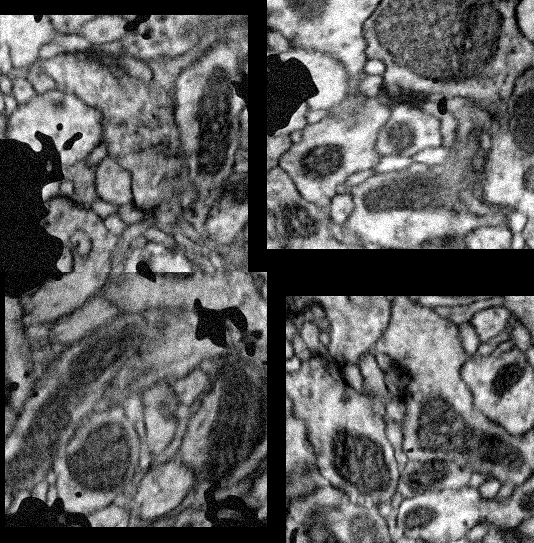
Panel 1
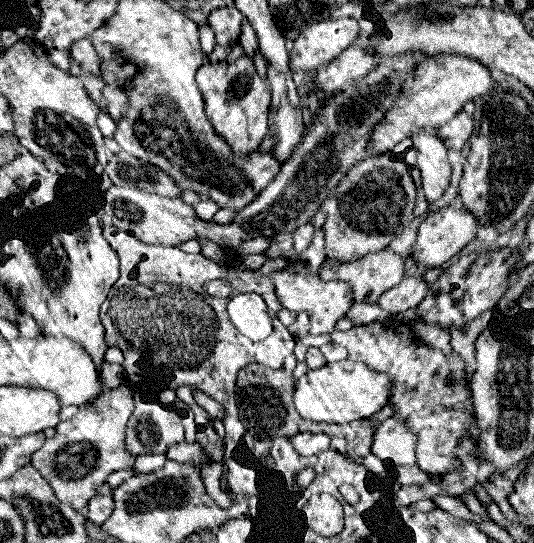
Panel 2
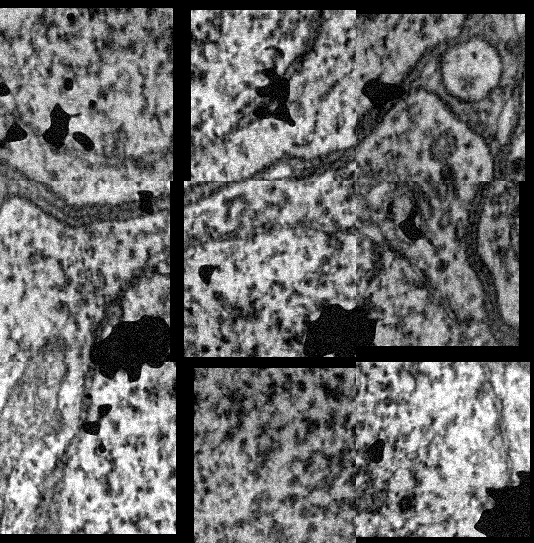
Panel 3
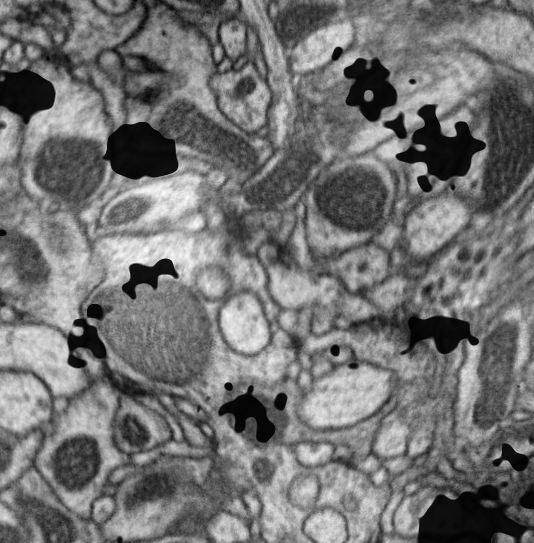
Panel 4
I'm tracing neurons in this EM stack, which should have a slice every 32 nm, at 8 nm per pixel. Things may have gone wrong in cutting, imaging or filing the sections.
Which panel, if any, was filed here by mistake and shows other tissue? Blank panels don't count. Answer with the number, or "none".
3

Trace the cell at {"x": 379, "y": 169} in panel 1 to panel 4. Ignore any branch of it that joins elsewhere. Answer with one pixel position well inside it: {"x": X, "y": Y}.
{"x": 144, "y": 458}

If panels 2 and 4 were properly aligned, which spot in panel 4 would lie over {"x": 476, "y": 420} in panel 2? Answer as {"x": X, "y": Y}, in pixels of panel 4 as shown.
{"x": 458, "y": 403}

